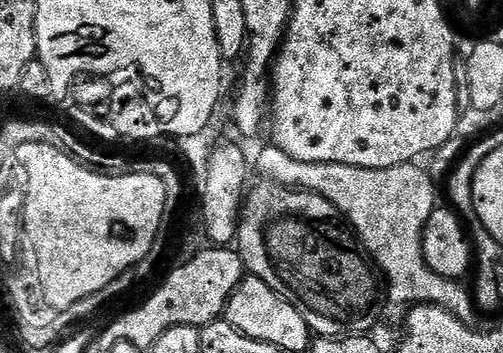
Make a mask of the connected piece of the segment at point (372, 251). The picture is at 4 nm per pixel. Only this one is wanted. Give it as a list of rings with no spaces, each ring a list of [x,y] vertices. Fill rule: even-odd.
[[[271,145],[261,149],[260,156],[254,159],[254,167],[264,174],[261,176],[265,180],[320,195],[349,219],[351,230],[386,280],[389,308],[400,307],[403,303],[433,303],[436,307],[445,307],[462,320],[471,320],[474,303],[469,288],[467,291],[463,282],[442,277],[424,264],[424,226],[438,206],[433,176],[425,168],[417,167],[415,162],[390,169],[362,169],[350,165],[296,161],[290,153],[282,153],[282,149]]]

